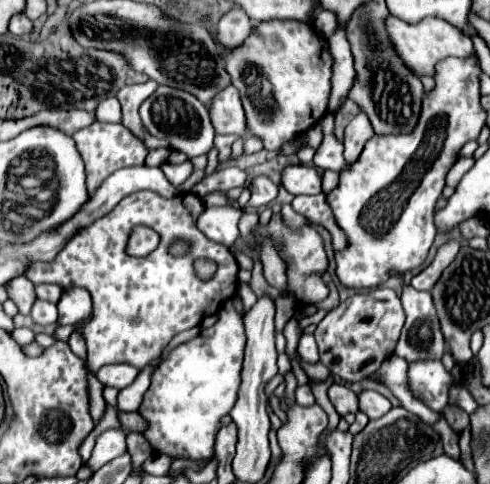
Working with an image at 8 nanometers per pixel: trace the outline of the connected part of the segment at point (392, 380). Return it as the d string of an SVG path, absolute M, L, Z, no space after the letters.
M391 356L387 358L381 368L375 372L375 376L379 378L381 384L385 384L393 394L395 398L401 402L403 408L407 408L409 412L417 414L419 418L423 418L427 424L437 424L443 414L441 412L435 412L435 410L429 410L407 386L407 368L409 364L403 360L403 358L397 358L397 356Z

